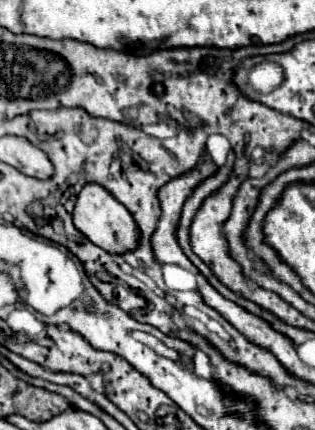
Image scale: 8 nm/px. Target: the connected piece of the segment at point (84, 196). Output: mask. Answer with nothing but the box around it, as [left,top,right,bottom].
[73,182,139,254]

